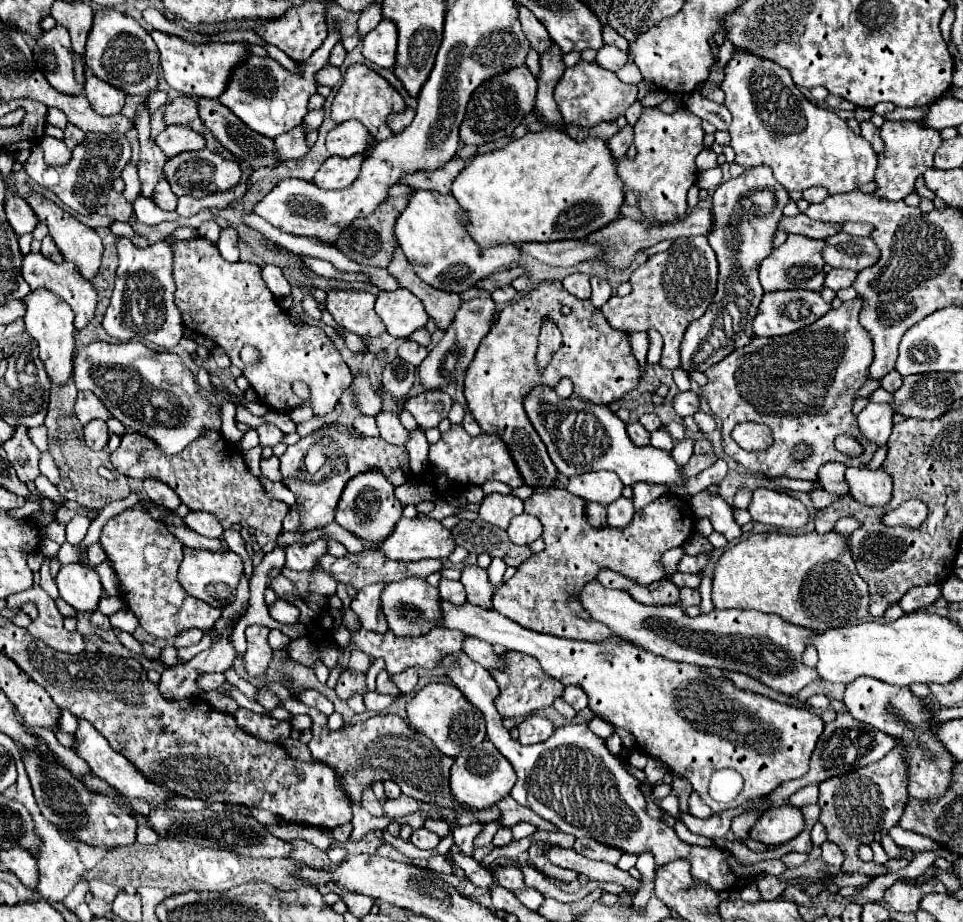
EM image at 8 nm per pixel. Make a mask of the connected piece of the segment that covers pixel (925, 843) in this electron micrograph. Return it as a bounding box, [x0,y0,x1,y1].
[888,826,940,851]

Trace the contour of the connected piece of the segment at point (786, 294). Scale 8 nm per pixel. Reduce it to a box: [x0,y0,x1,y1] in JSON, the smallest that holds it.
[753,289,831,337]

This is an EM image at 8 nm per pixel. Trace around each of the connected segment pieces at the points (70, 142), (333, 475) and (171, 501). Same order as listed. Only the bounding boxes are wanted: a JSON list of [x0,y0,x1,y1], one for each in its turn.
[[64,123,86,150],[281,425,413,533],[143,479,181,509]]

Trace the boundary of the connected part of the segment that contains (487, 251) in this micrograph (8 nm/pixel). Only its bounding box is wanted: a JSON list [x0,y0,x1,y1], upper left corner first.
[395,191,521,293]

